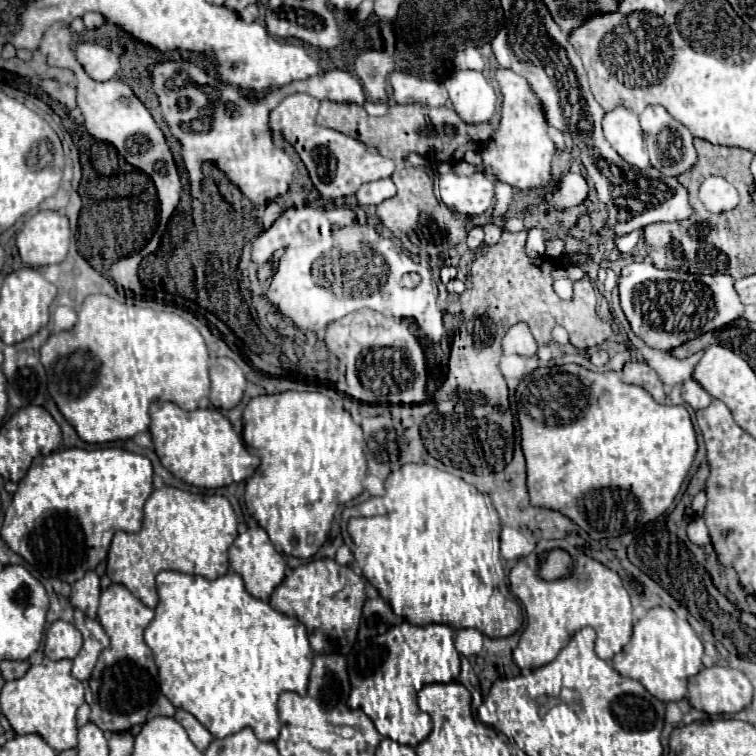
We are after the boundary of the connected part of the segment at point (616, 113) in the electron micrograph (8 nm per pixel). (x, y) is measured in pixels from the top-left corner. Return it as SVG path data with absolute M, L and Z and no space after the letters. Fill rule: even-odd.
M615 108L607 112L603 118L603 134L625 162L639 168L649 166L643 130L633 112L627 108Z

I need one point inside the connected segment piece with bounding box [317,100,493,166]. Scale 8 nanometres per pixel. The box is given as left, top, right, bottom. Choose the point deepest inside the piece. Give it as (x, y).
(438, 134)

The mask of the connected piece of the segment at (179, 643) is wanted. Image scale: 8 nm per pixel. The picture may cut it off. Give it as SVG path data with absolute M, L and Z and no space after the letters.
M165 570L157 574L157 592L159 604L153 622L145 628L145 644L151 648L159 668L161 694L167 696L175 708L191 712L213 738L227 738L243 728L251 728L259 740L275 742L279 738L279 694L307 694L313 650L305 626L297 618L273 610L267 602L255 600L235 572L227 572L217 580L207 580L203 576Z

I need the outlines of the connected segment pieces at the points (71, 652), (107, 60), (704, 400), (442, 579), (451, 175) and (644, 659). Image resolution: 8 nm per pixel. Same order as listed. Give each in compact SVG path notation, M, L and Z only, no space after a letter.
M63 620L53 622L45 634L45 656L49 660L75 658L83 646L81 632Z
M81 42L75 48L75 56L79 64L85 68L85 72L97 82L115 78L119 70L119 58L109 48L103 48L93 42Z
M685 380L683 382L683 390L681 390L681 396L683 396L683 400L693 408L693 410L703 410L705 406L709 406L711 404L711 396L695 382L695 380Z
M407 464L403 466L401 470L397 472L391 472L389 478L385 480L385 496L379 496L379 498L369 498L367 502L361 502L357 506L351 506L343 512L343 516L349 516L349 524L347 524L347 532L349 532L349 538L351 538L351 552L357 560L357 564L361 566L363 570L363 576L379 590L381 598L385 598L393 612L397 616L403 616L407 622L411 624L419 624L419 626L425 626L429 622L439 622L439 624L447 624L447 626L453 626L453 628L475 628L479 630L481 634L489 636L489 638L507 638L511 634L515 634L519 630L523 623L522 609L517 602L517 598L510 593L508 587L508 574L506 570L509 569L509 565L506 564L506 560L503 560L500 554L500 533L505 526L507 528L515 528L522 533L525 532L525 528L517 528L517 526L509 526L509 524L503 524L501 521L491 521L489 518L489 510L487 510L487 504L485 504L485 496L471 484L467 484L465 480L461 480L459 476L455 475L453 469L454 466L450 466L451 471L443 472L439 468L433 468L429 464Z
M453 170L439 174L433 180L435 196L451 210L465 216L479 216L493 206L493 184L483 172L459 176Z
M653 608L645 618L633 626L631 642L611 660L613 668L625 676L641 682L649 694L661 702L679 702L687 696L687 678L703 668L703 642L687 620L677 618L671 608Z

